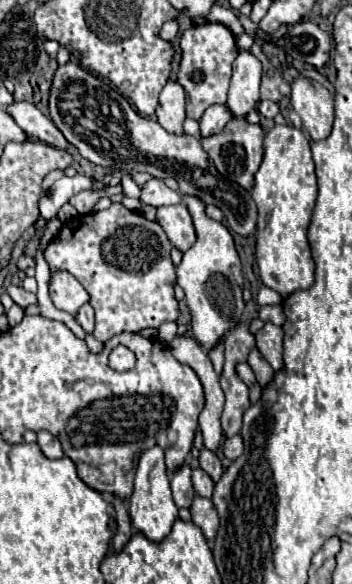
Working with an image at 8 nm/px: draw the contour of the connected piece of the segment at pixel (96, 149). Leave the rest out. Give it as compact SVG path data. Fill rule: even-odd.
M74 59L58 65L48 103L52 121L84 159L110 169L148 173L156 179L174 177L182 193L196 195L208 205L218 205L234 233L252 235L256 231L256 203L252 201L250 193L238 183L222 179L222 175L216 171L216 167L212 167L208 155L204 153L200 139L186 133L172 135L156 121L138 115L112 85L80 67L80 63Z

